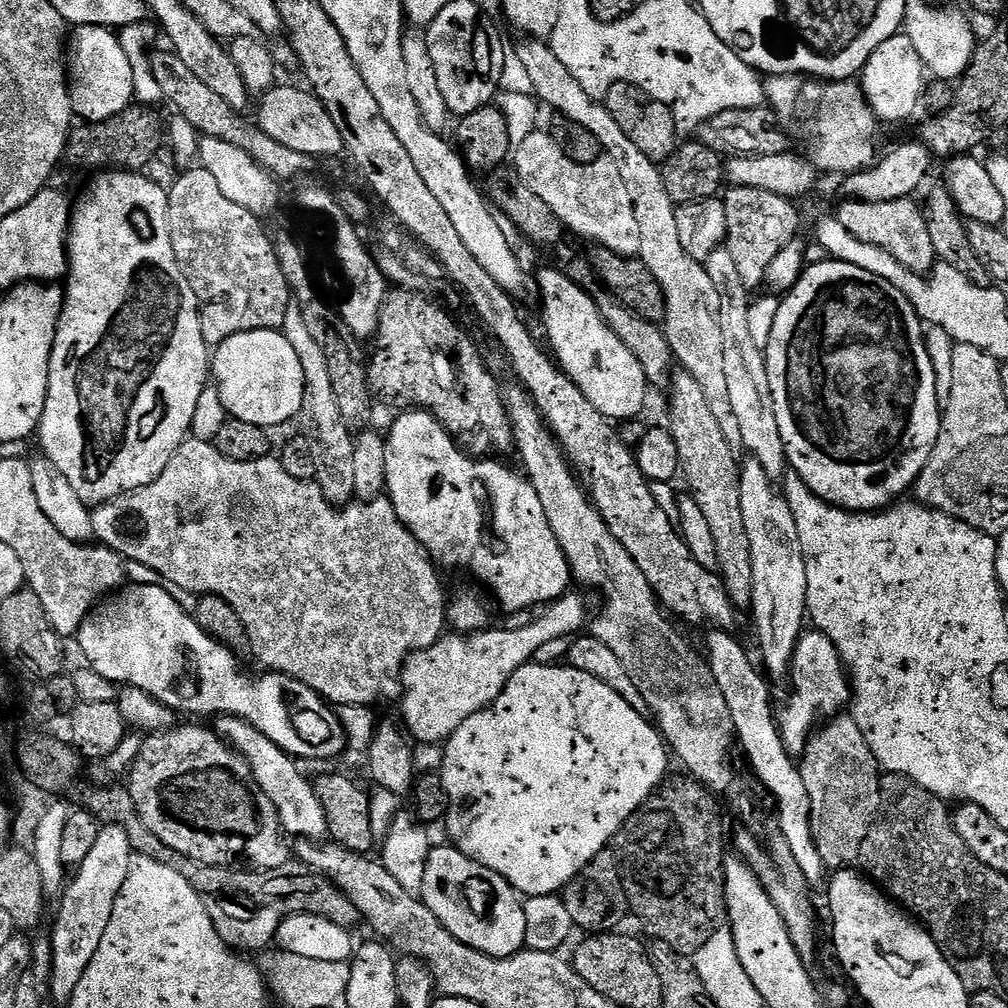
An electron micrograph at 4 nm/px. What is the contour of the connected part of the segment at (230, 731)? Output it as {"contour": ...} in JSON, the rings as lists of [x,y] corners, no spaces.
{"contour":[[[222,716],[215,721],[214,731],[217,736],[224,739],[231,748],[244,757],[244,761],[252,768],[258,786],[274,802],[280,815],[280,824],[289,837],[307,838],[316,842],[328,836],[328,823],[326,814],[322,810],[322,802],[318,802],[316,790],[311,779],[304,777],[304,772],[293,757],[288,756],[262,730],[258,730],[250,722],[237,716]]]}

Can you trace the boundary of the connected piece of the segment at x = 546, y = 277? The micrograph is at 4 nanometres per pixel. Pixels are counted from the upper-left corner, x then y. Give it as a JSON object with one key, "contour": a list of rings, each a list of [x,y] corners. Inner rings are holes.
{"contour":[[[544,268],[534,276],[534,284],[540,287],[540,304],[544,307],[544,328],[552,343],[551,355],[565,374],[586,394],[587,400],[600,413],[613,422],[630,420],[641,415],[648,400],[650,385],[642,370],[642,362],[626,350],[626,342],[610,330],[610,326],[596,309],[589,293],[579,288],[568,277],[567,271]]]}

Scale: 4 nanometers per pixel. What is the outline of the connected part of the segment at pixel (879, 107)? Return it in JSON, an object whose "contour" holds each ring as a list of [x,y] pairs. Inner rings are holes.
{"contour":[[[903,34],[886,38],[886,42],[882,42],[874,54],[870,54],[862,73],[864,96],[870,102],[876,119],[885,125],[910,119],[916,107],[918,110],[922,104],[926,87],[924,76],[926,69],[922,58],[918,58],[918,50],[914,50],[914,42]]]}

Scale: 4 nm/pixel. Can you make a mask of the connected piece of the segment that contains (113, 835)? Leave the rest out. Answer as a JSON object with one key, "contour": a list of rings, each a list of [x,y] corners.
{"contour":[[[119,824],[103,825],[98,842],[94,842],[90,854],[86,854],[86,862],[78,865],[74,872],[76,877],[67,881],[59,897],[60,909],[56,912],[56,925],[50,937],[50,985],[52,996],[60,1006],[67,1005],[72,999],[74,990],[78,990],[78,982],[82,982],[82,974],[86,974],[86,966],[90,966],[94,954],[98,954],[98,946],[102,946],[102,934],[106,934],[106,926],[110,926],[110,914],[114,914],[114,902],[118,902],[118,894],[122,894],[122,882],[126,882],[126,874],[130,874],[133,855],[128,831]]]}

